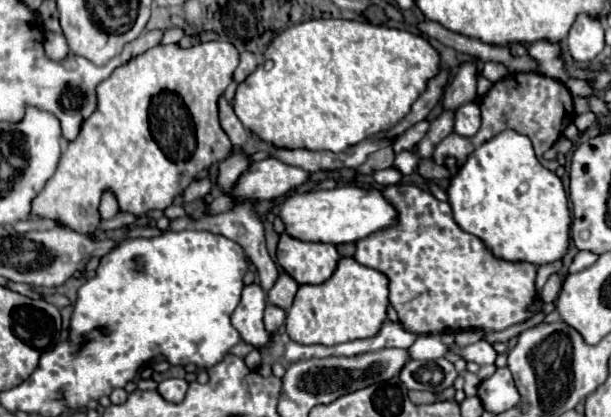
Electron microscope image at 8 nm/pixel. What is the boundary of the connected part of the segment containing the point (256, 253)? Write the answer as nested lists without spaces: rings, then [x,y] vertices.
[[[245,201],[235,205],[235,209],[229,213],[219,213],[209,217],[205,231],[219,233],[239,243],[245,249],[245,255],[257,267],[259,285],[263,287],[263,291],[269,291],[277,281],[277,267],[267,253],[263,225],[257,219],[257,215],[251,211],[251,205],[253,205],[251,201]]]

